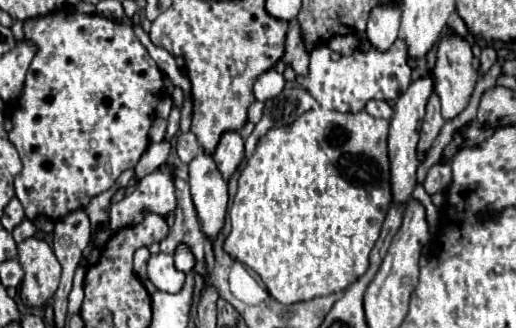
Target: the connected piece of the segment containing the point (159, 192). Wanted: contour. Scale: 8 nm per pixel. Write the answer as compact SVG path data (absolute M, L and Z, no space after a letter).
M164 171L148 173L136 191L110 207L110 229L118 231L126 225L140 223L146 211L166 215L176 209L176 195L172 177Z

